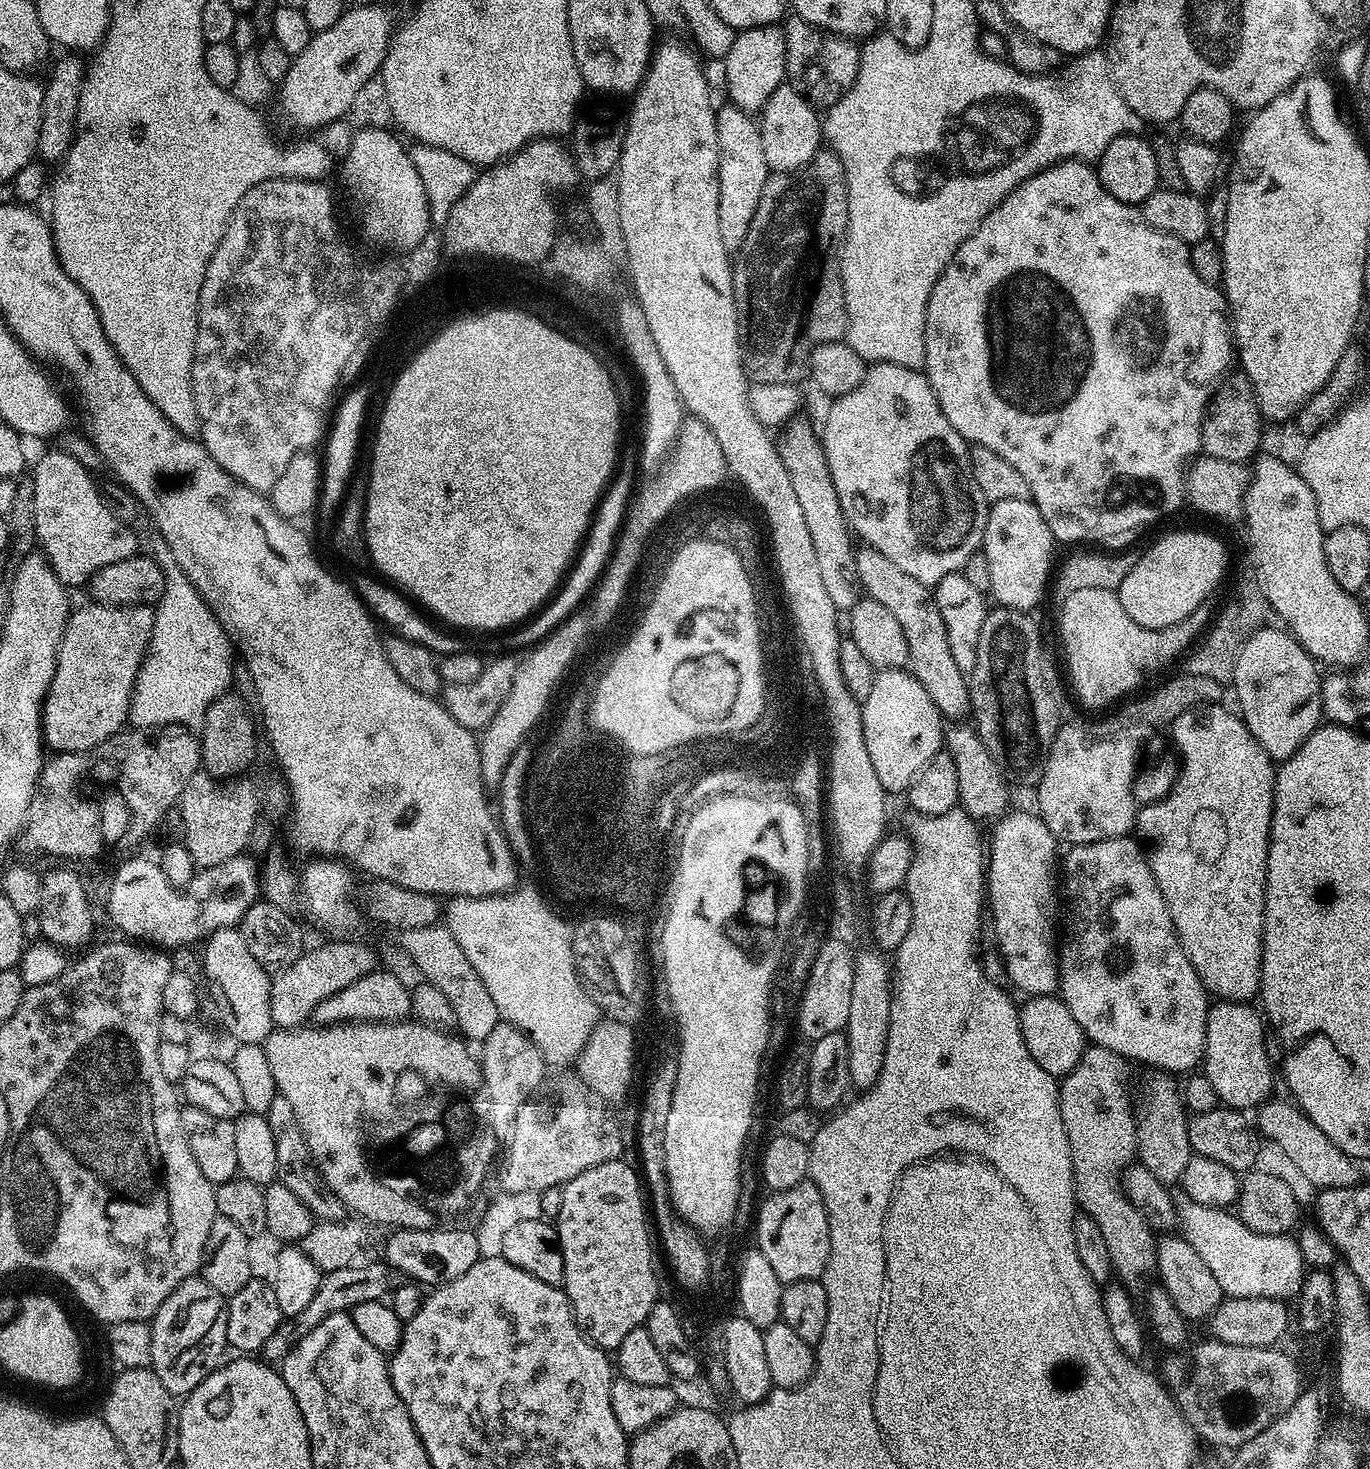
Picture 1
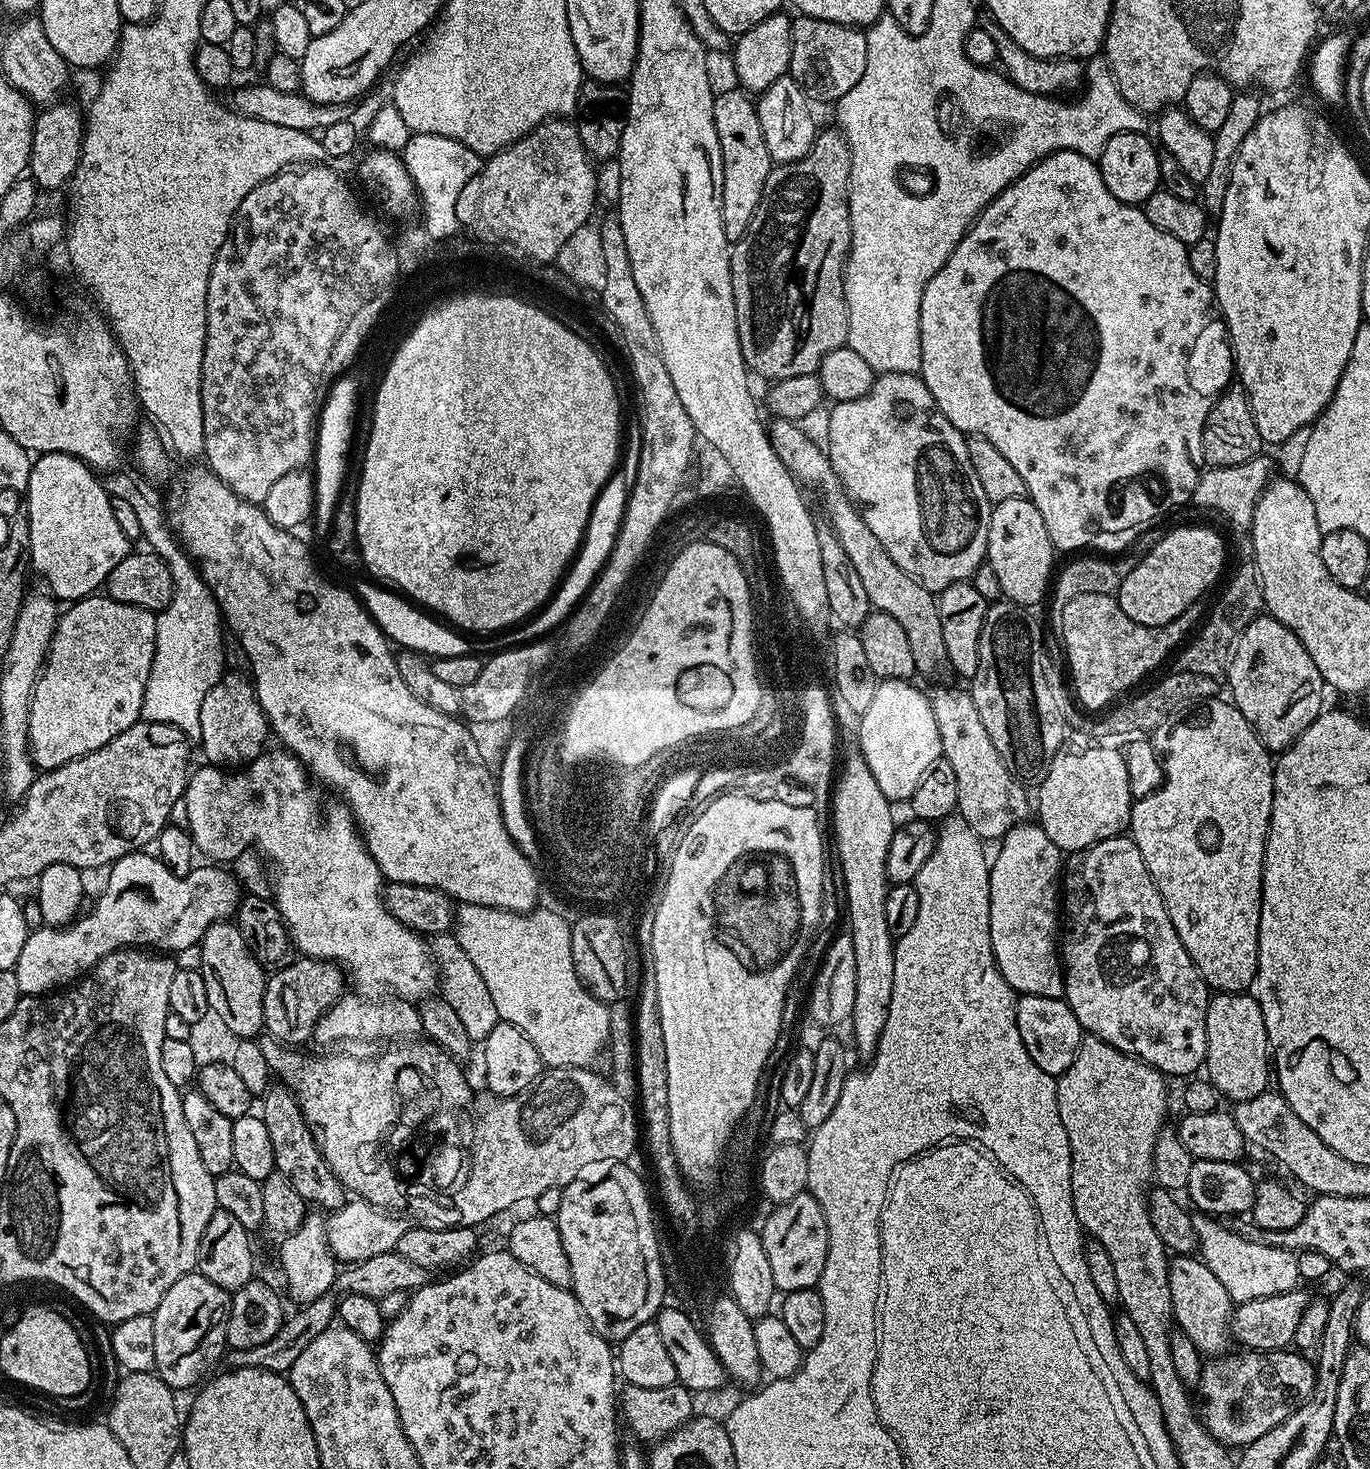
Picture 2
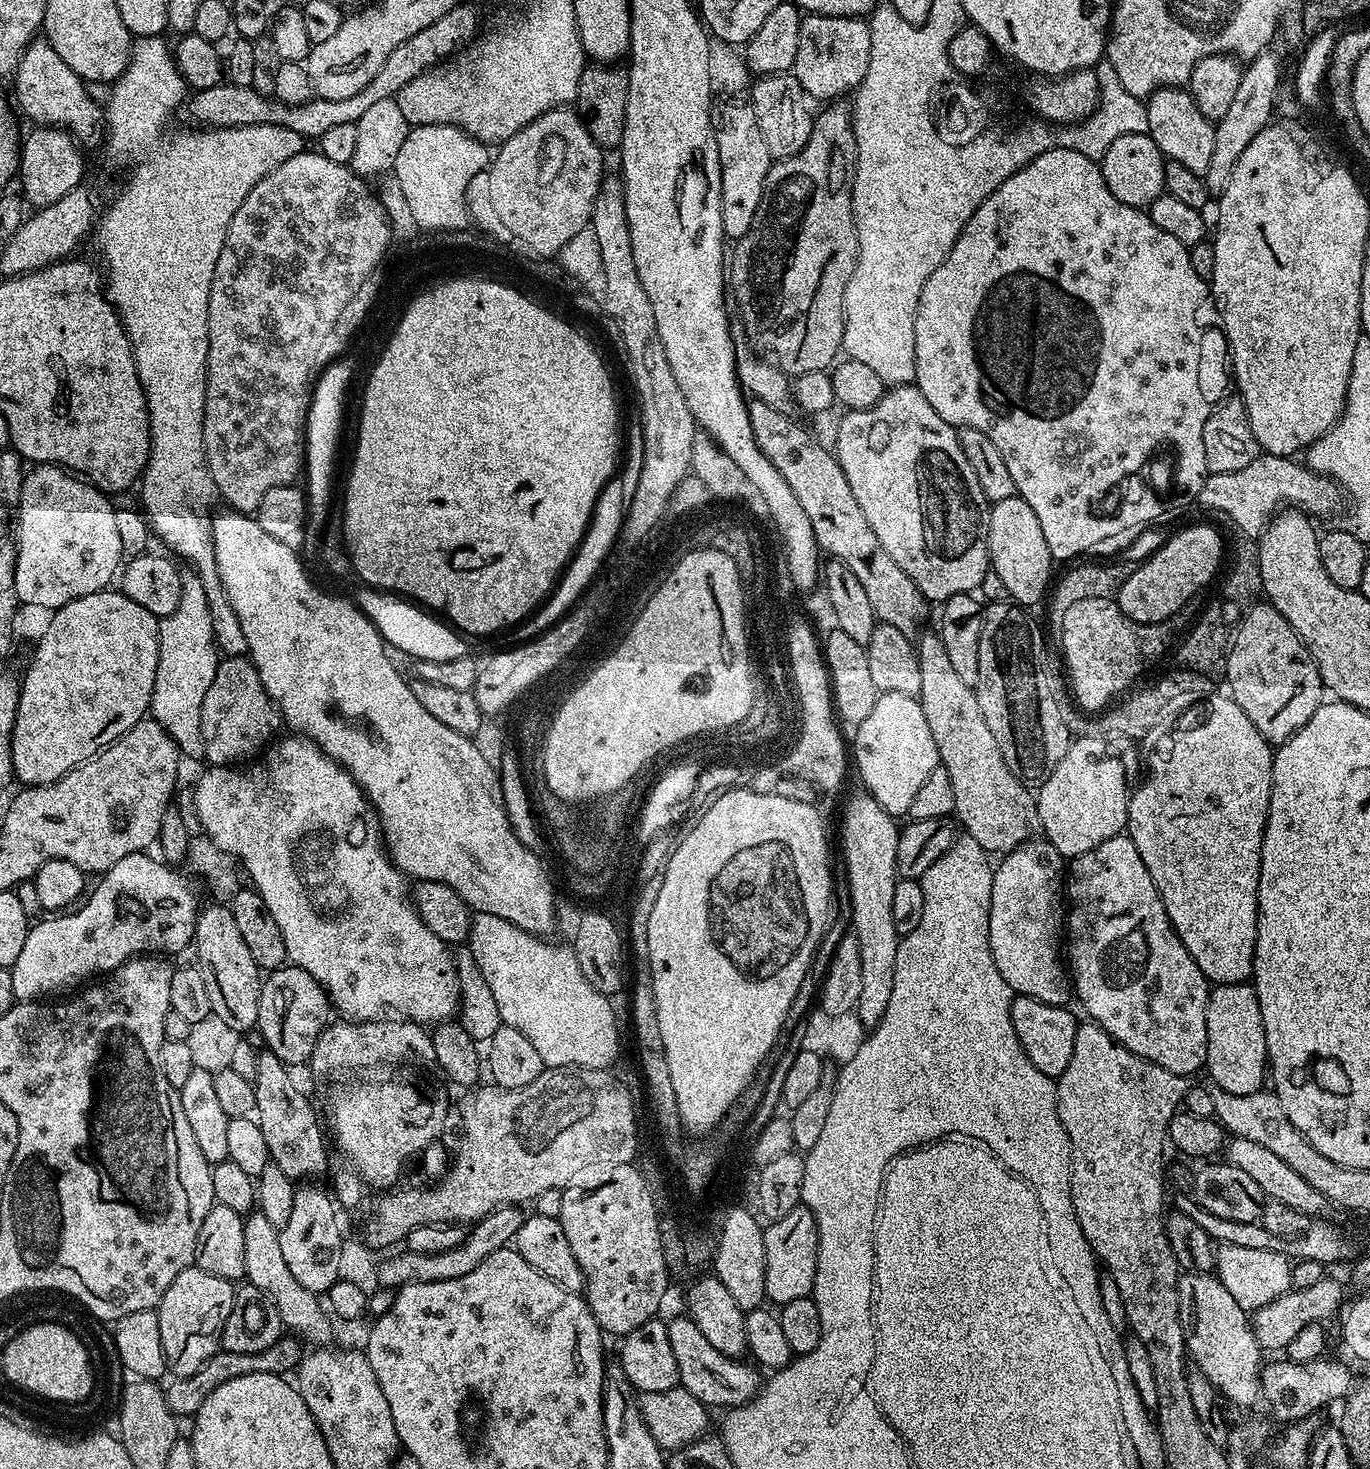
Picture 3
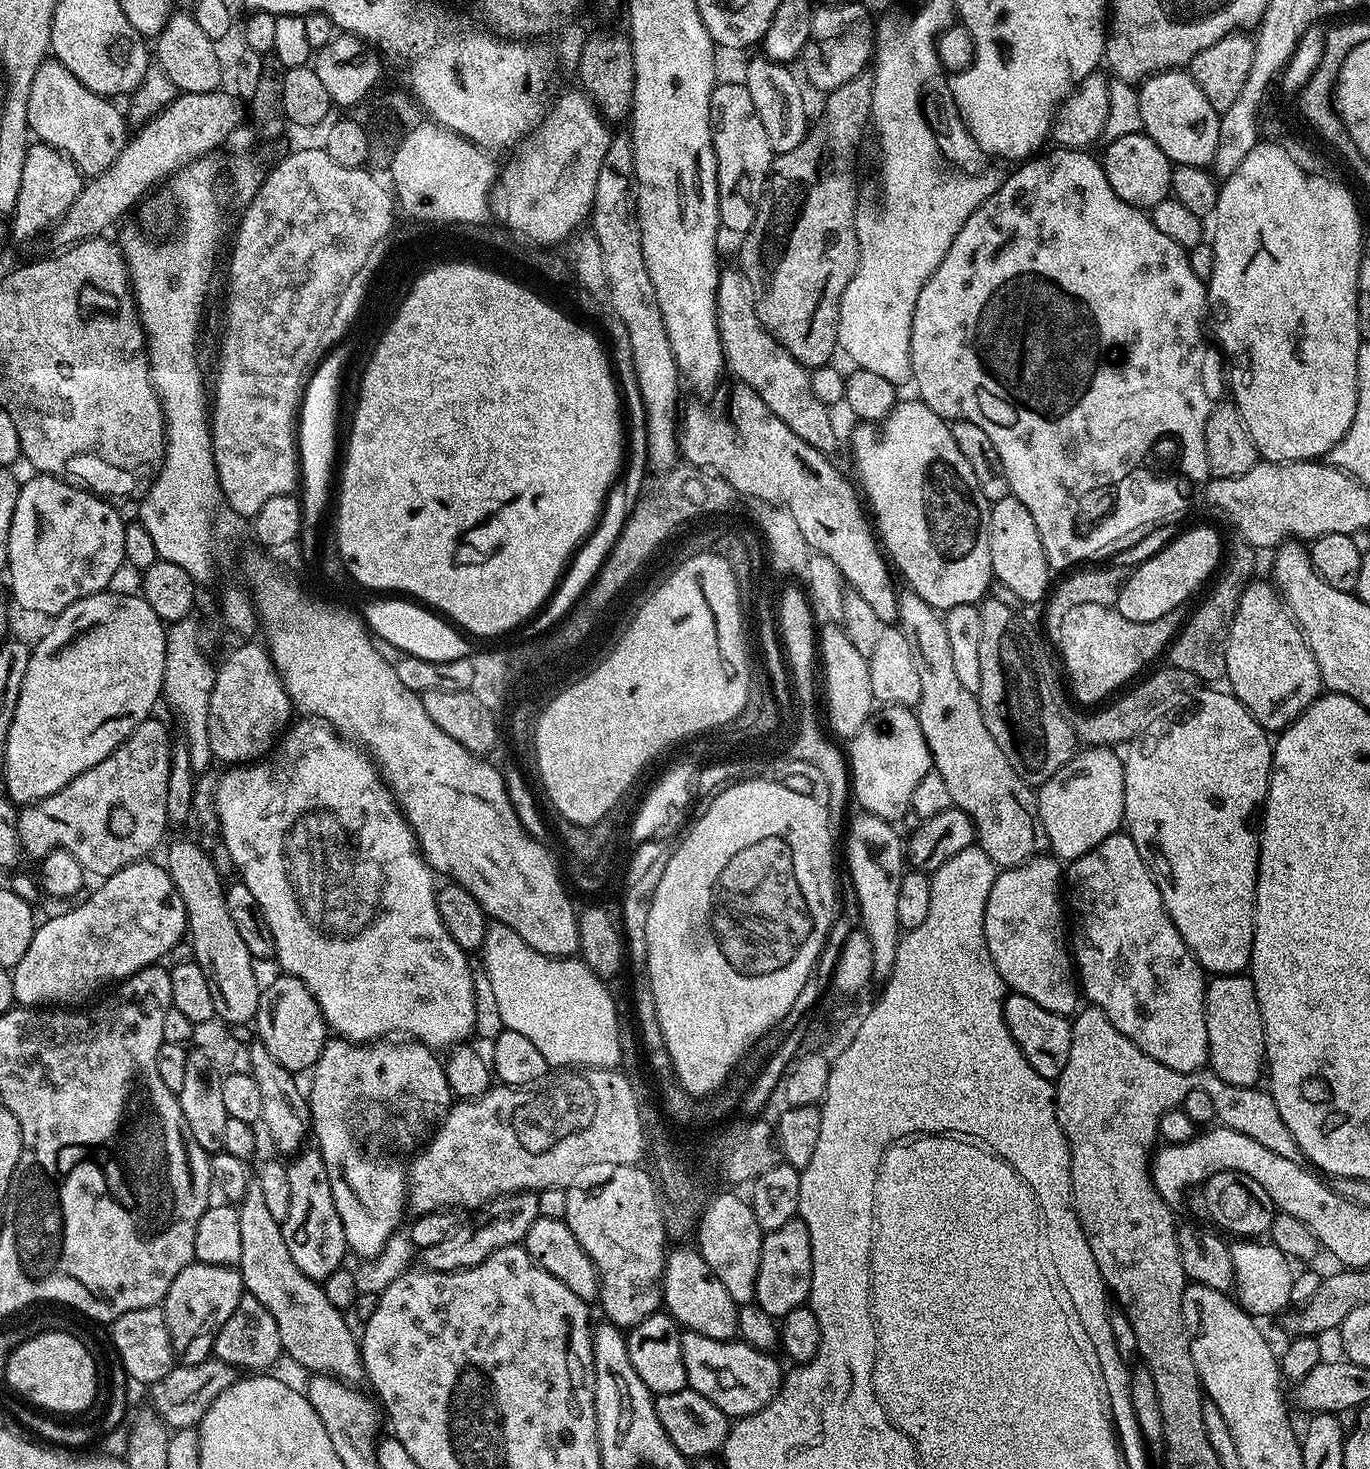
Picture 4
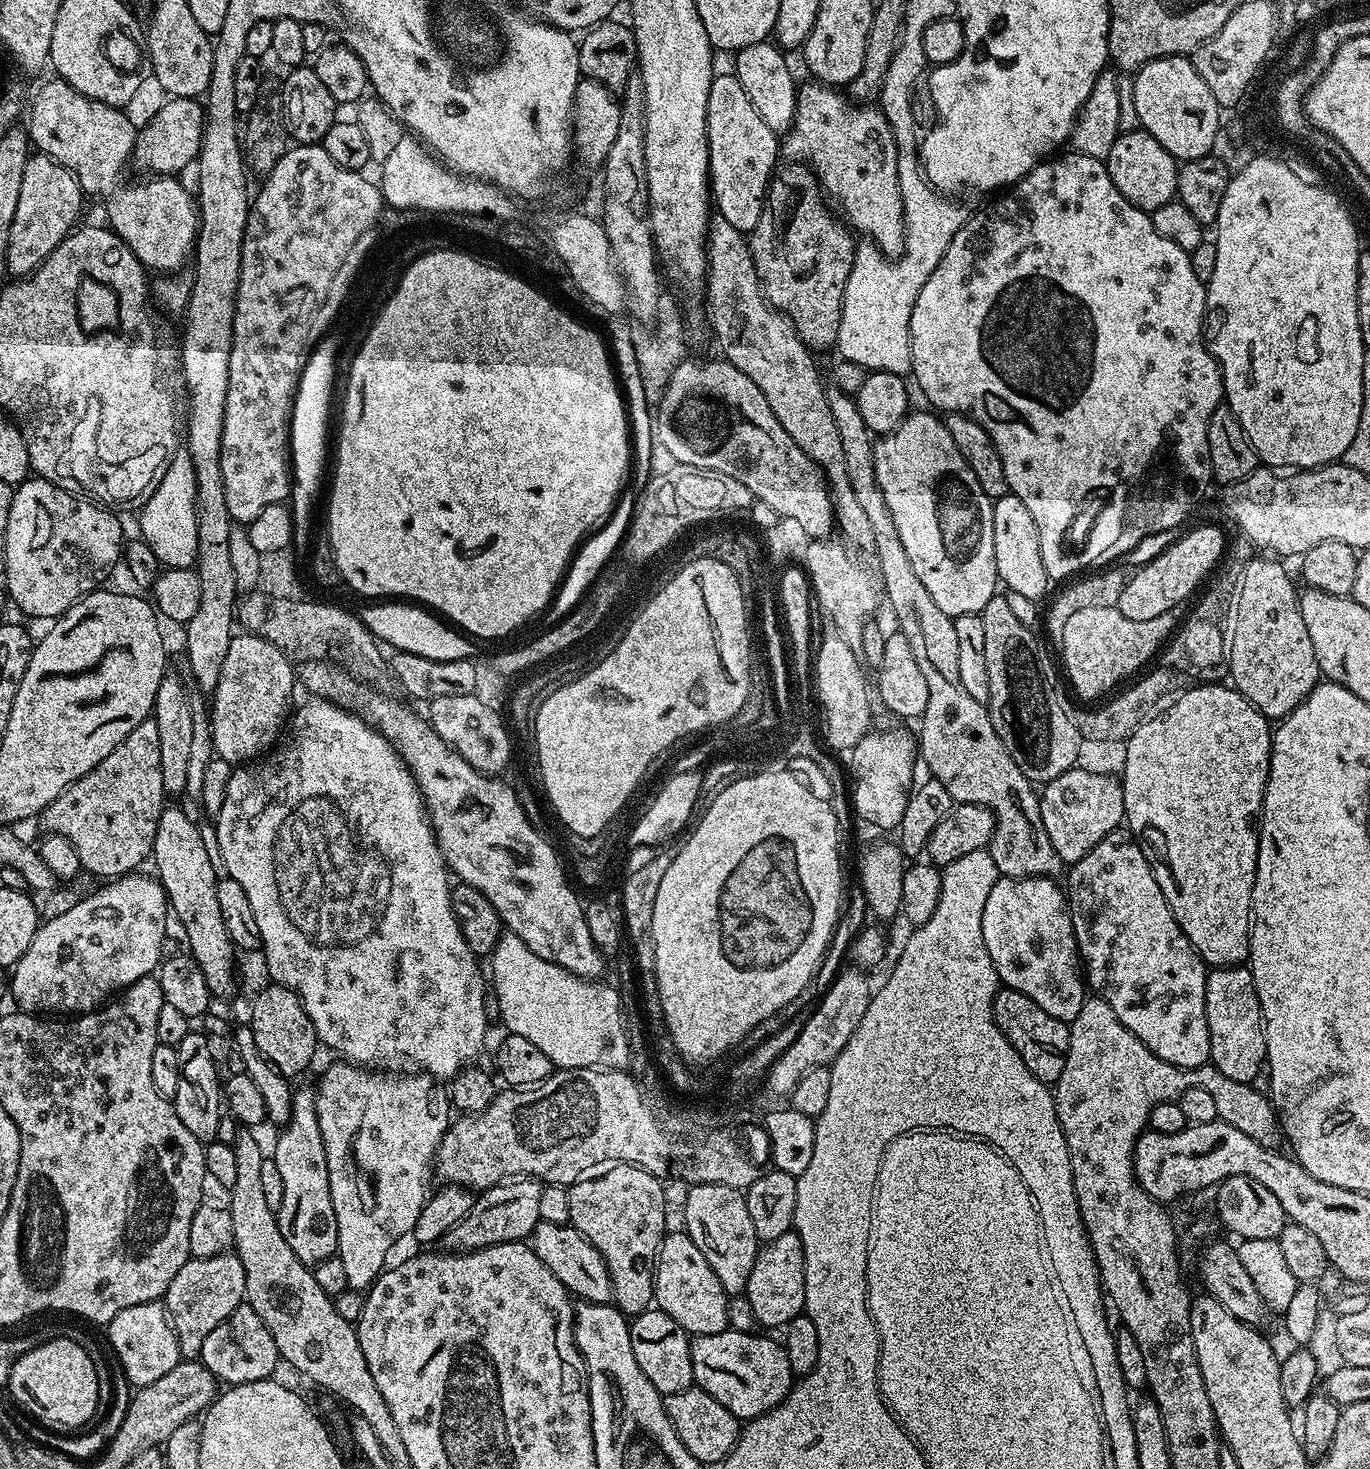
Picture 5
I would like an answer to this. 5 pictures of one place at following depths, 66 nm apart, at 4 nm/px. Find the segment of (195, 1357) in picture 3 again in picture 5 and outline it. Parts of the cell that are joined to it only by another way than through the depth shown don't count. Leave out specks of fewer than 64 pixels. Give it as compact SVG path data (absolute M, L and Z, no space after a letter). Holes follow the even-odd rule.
M231 1251L218 1254L214 1258L190 1258L174 1274L168 1291L162 1297L162 1303L168 1310L168 1319L180 1343L180 1354L184 1358L196 1358L200 1355L202 1342L206 1334L218 1326L237 1306L245 1303L246 1270L242 1270L239 1256Z

